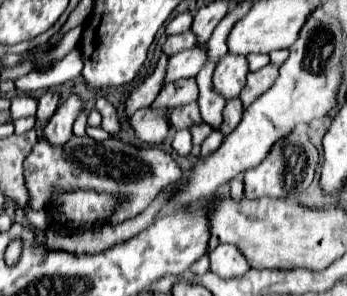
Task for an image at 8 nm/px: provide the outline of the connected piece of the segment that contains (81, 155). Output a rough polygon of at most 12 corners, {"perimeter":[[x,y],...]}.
{"perimeter":[[41,140],[25,158],[31,210],[61,190],[125,194],[135,218],[183,178],[159,146]]}

